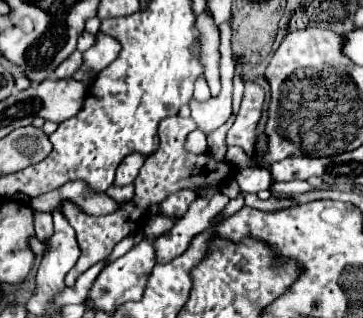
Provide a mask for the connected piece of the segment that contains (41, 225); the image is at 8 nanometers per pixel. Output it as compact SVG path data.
M34 212L34 214L36 214L36 220L34 220L36 238L40 242L46 242L52 236L52 216L46 212Z

